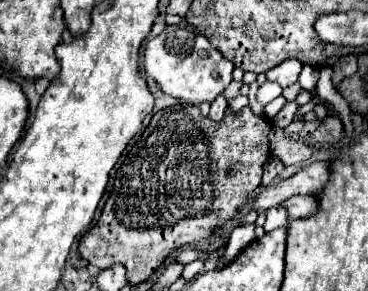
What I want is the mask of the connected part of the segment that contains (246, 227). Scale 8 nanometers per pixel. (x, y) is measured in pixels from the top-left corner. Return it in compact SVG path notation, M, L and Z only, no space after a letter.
M254 222L242 224L242 226L234 228L234 232L230 234L230 240L228 240L228 244L226 244L226 250L224 250L224 266L232 264L232 262L236 260L236 256L238 256L246 246L250 246L250 244L256 240L254 228L256 228Z

